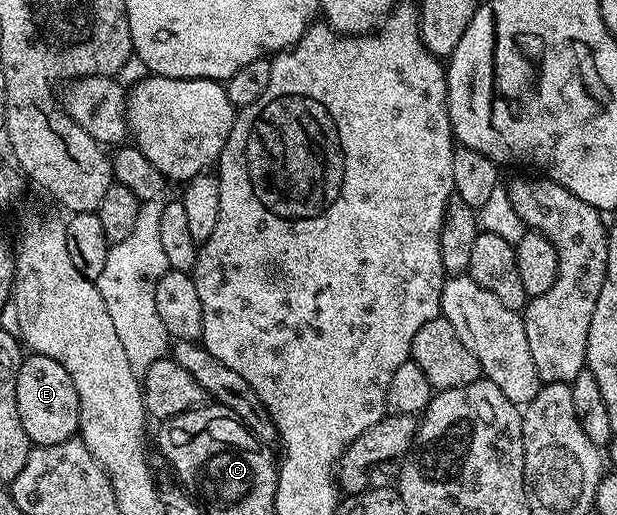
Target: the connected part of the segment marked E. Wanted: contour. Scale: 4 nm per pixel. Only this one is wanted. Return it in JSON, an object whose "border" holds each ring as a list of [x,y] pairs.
{"border":[[[33,352],[27,353],[19,361],[18,375],[16,376],[16,412],[20,412],[20,424],[24,424],[24,432],[28,440],[35,446],[60,444],[64,440],[75,437],[78,432],[78,397],[76,386],[72,384],[72,376],[52,356],[44,356]]]}

